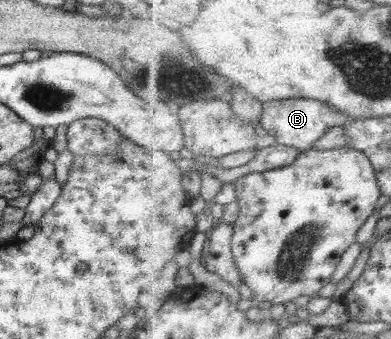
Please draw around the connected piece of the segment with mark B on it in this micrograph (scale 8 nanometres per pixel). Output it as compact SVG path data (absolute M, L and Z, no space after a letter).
M287 98L265 102L262 124L278 138L278 144L296 147L301 152L315 149L315 144L323 138L329 130L337 126L344 126L349 116L338 108L321 100L309 98Z

